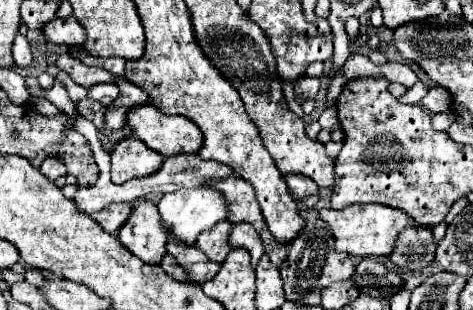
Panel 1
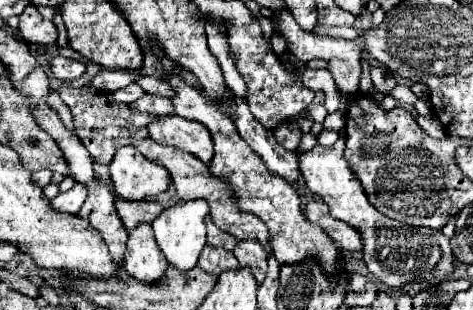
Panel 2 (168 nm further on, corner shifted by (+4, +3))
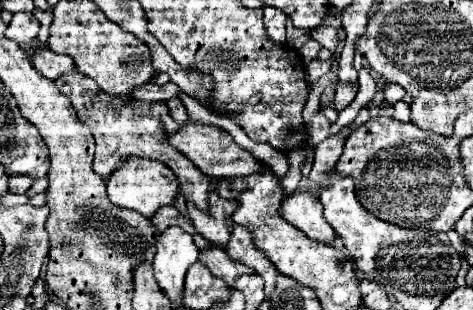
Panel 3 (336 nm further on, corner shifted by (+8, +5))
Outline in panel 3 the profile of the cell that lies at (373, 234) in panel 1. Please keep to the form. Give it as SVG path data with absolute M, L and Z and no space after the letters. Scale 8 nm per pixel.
M296 192L286 196L280 206L280 216L302 230L310 240L332 244L336 238L336 232L322 216L320 200L316 200L316 196L310 192Z

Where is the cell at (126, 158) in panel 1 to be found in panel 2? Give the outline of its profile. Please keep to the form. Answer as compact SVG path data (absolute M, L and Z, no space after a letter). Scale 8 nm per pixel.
M122 146L114 154L110 174L114 192L122 200L146 200L150 196L158 196L170 184L168 170L144 158L134 146Z

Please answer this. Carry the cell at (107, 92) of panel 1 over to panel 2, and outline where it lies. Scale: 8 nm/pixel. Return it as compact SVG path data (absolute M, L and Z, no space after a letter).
M128 84L126 88L120 88L120 90L110 92L110 98L112 98L114 102L124 102L124 104L130 104L130 102L138 100L142 94L144 94L144 90L142 90L138 84Z

